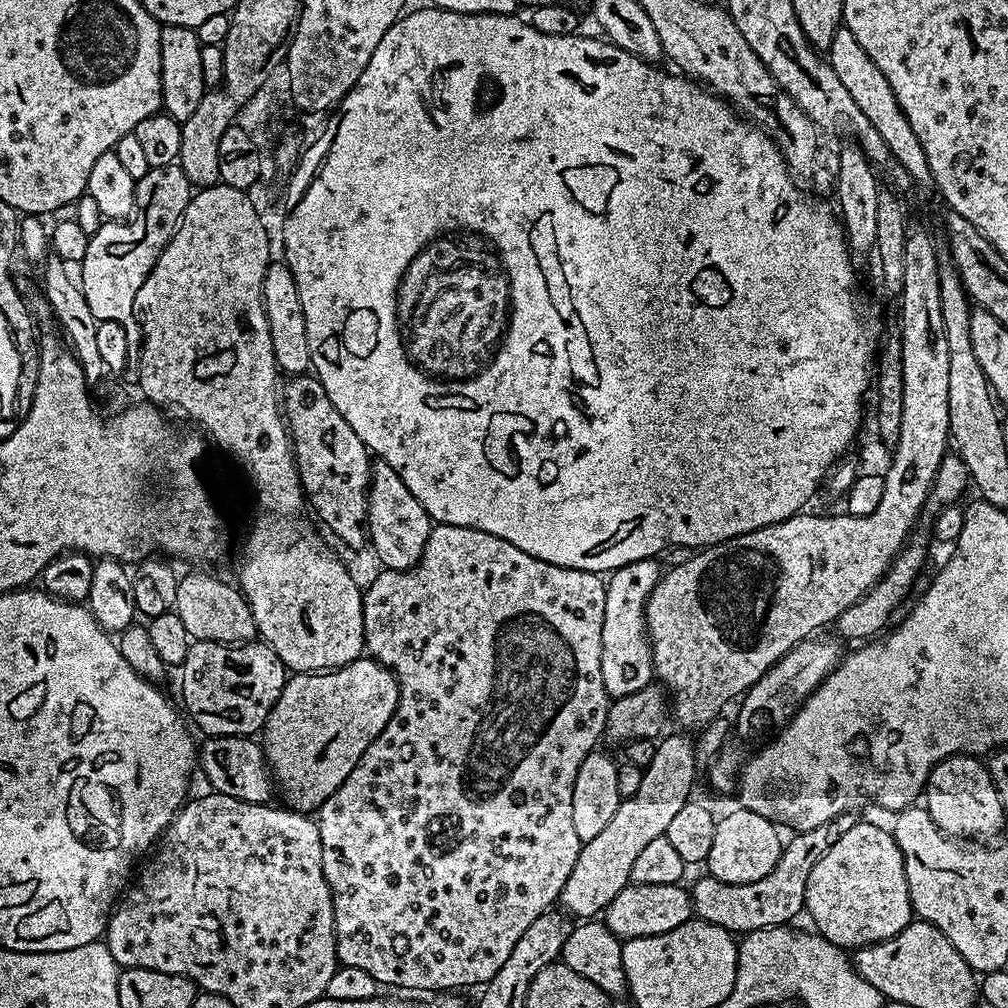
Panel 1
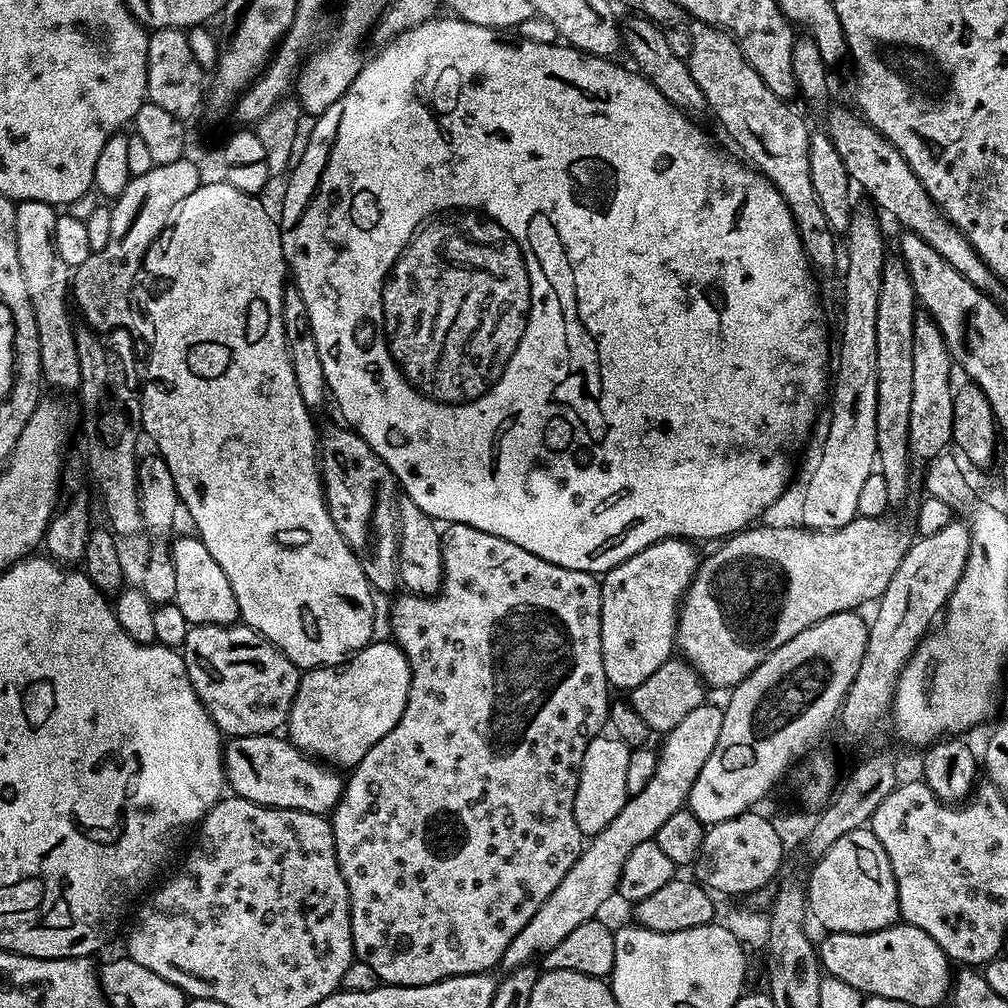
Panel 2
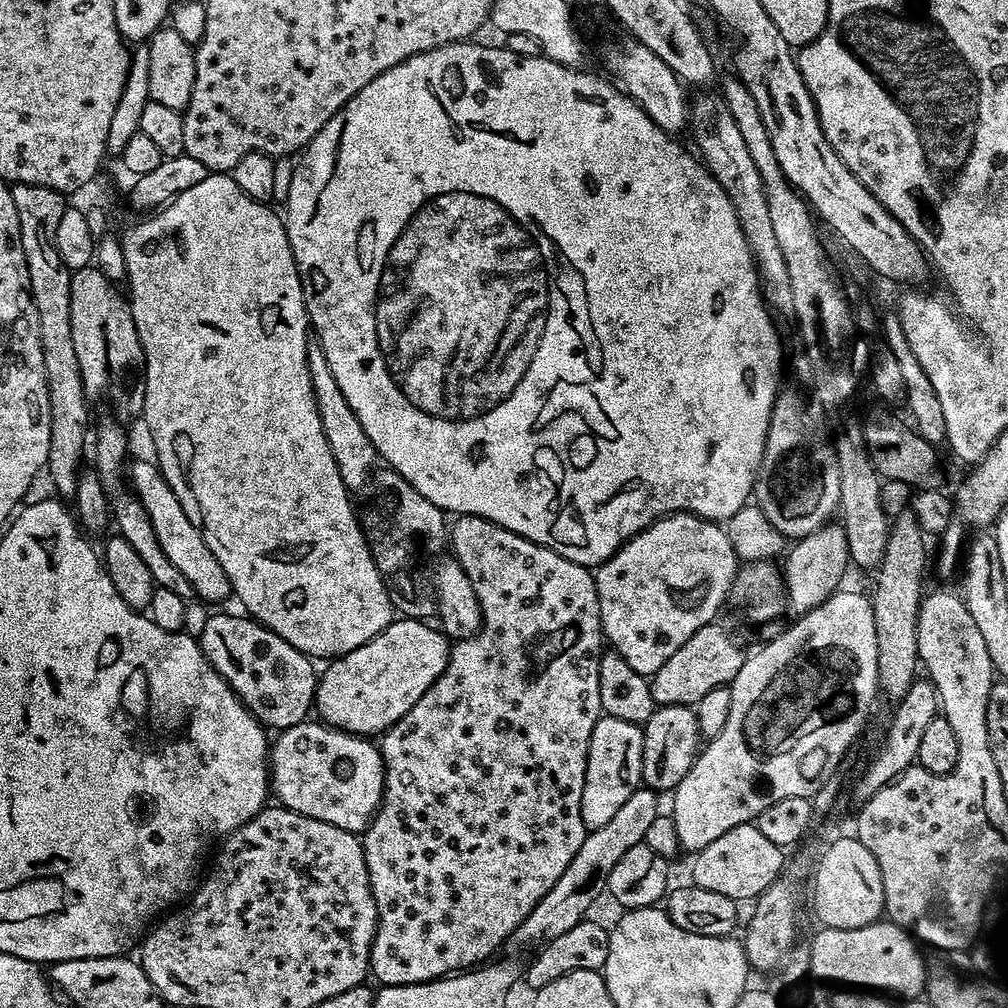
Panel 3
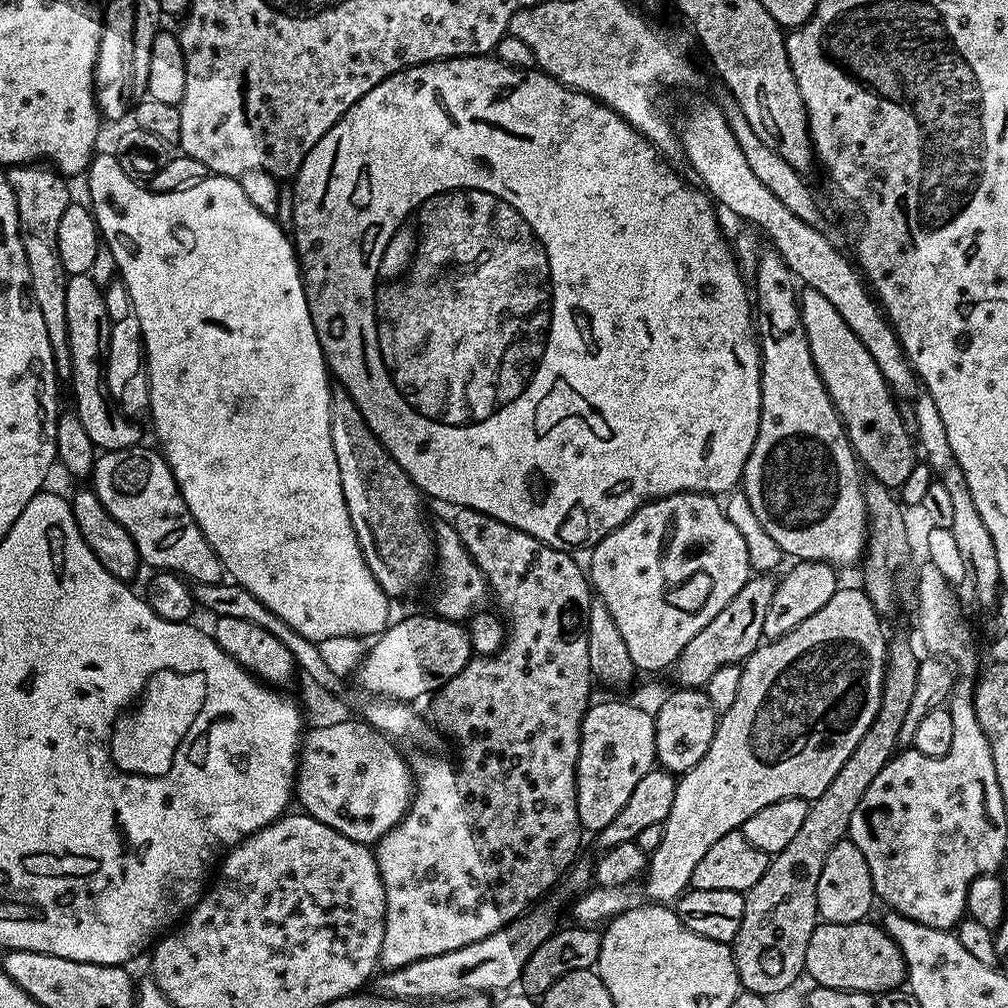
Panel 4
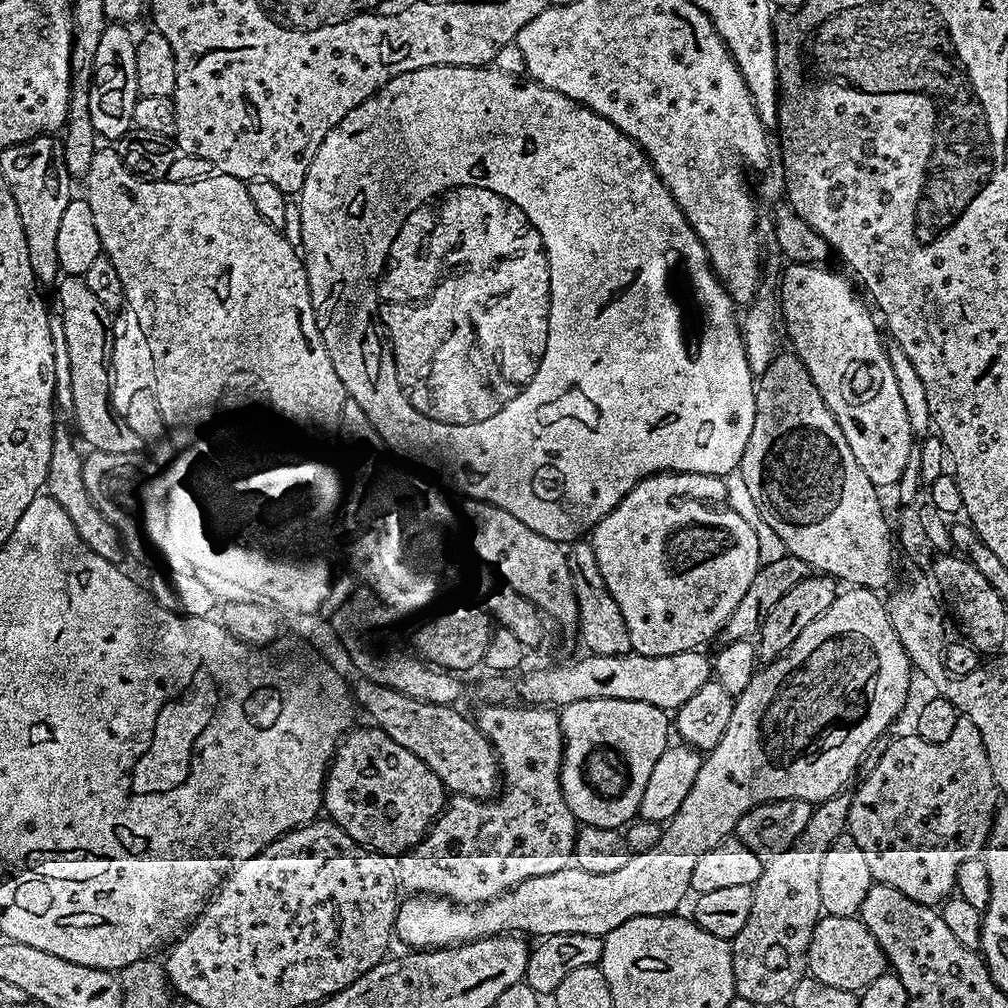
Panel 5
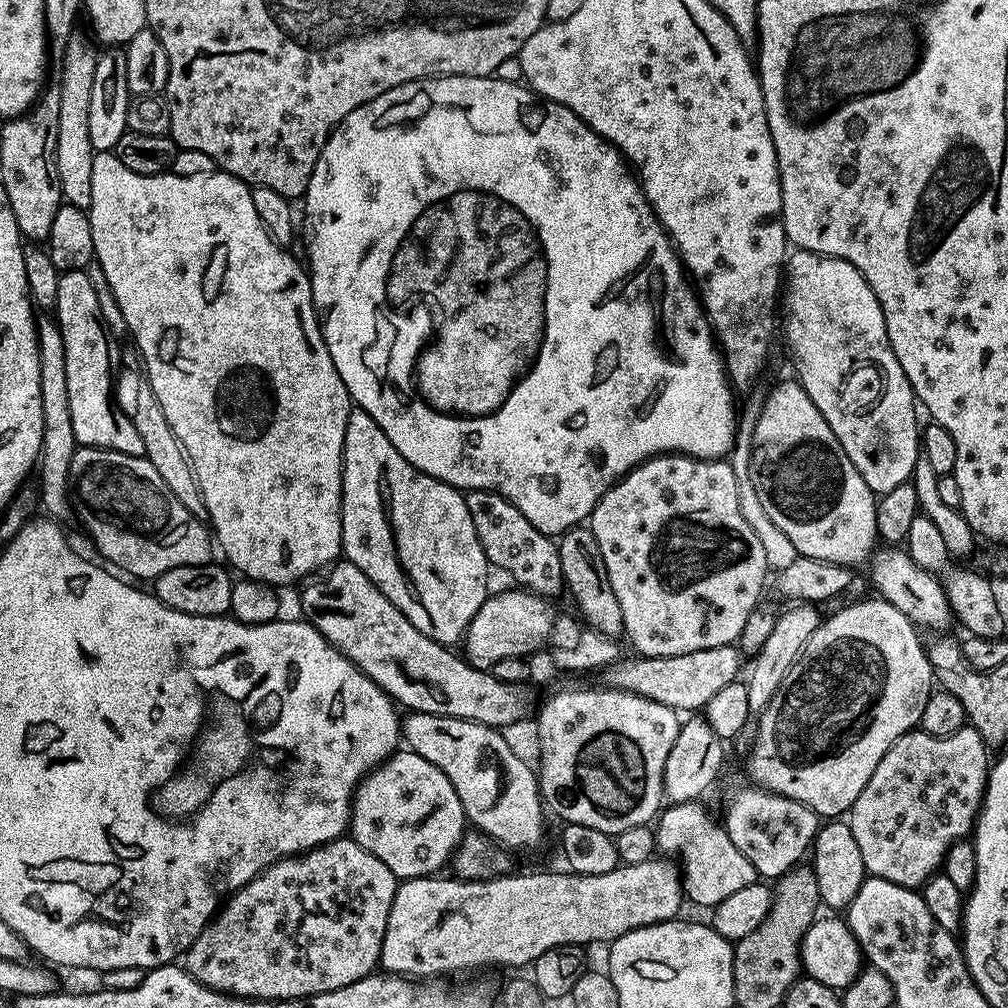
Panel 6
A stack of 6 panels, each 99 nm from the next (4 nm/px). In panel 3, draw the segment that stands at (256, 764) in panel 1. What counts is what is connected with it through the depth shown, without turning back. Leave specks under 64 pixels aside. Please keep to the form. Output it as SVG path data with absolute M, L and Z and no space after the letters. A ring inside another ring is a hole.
M312 718L305 720L302 724L295 724L283 729L277 736L280 737L277 740L275 737L270 744L270 792L273 797L277 796L280 799L277 800L279 807L288 808L306 818L318 818L318 822L330 822L330 826L338 826L347 832L363 833L364 829L368 827L368 823L372 821L373 816L376 815L380 800L384 796L384 760L380 757L379 747L371 739L355 736L353 732L343 732L341 728L329 728L327 724L317 722Z

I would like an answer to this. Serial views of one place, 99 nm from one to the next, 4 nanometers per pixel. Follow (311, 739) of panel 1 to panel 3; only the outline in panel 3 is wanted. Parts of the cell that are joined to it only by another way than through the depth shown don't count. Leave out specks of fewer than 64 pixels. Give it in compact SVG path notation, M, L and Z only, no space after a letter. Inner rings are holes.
M393 619L358 650L335 657L319 673L315 715L329 728L341 728L355 736L376 738L387 732L430 690L448 664L450 641L443 631L432 629L430 624L423 619Z

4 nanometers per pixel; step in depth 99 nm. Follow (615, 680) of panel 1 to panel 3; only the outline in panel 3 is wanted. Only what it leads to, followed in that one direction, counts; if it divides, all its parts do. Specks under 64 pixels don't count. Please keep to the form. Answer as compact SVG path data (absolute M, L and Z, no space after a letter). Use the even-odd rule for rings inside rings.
M673 512L667 516L660 517L650 527L643 528L637 536L631 536L609 560L604 561L603 564L595 569L598 610L600 611L600 630L603 639L607 643L608 640L612 643L609 644L611 651L618 653L631 669L650 678L659 670L662 662L666 662L666 658L670 658L670 654L674 654L674 650L678 650L678 646L682 646L682 642L686 642L686 638L690 638L699 628L711 624L717 619L716 611L719 610L724 600L726 602L732 579L736 577L737 567L738 561L734 546L728 538L727 531L719 523L703 520L701 516L691 516L689 512Z

